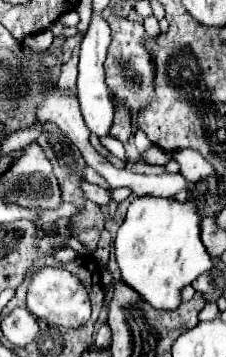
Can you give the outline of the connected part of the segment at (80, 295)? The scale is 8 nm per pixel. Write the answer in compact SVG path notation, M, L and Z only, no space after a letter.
M40 267L28 281L26 307L38 319L60 325L60 327L80 327L90 319L90 297L86 287L80 283L76 275L72 275L64 267Z

